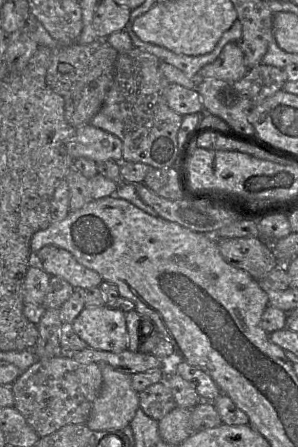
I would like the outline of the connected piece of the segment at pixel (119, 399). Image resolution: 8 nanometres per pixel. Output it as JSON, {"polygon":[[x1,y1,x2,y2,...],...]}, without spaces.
{"polygon":[[99,364,103,377,100,394,95,399,86,426,91,430,122,430,130,425,139,406,139,393,131,383,131,375,120,372,110,365]]}

